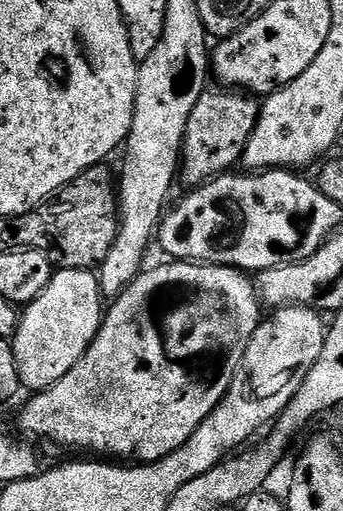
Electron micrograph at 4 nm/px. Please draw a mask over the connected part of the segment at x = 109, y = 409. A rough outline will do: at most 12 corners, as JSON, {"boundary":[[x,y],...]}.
{"boundary":[[166,260],[109,303],[31,439],[138,464],[222,403],[264,306]]}

